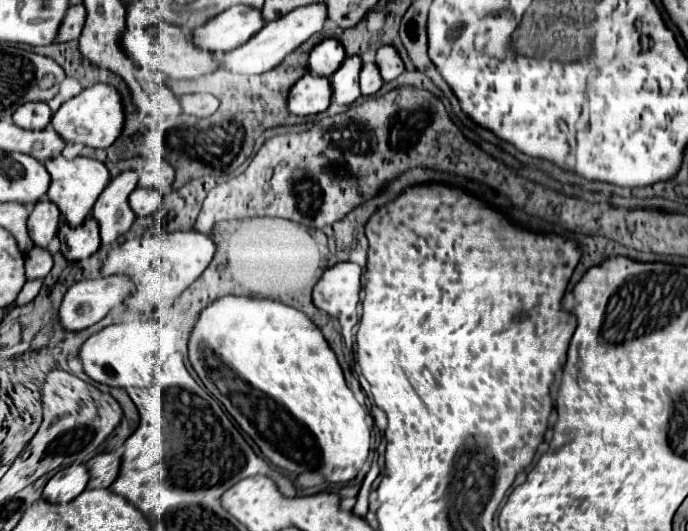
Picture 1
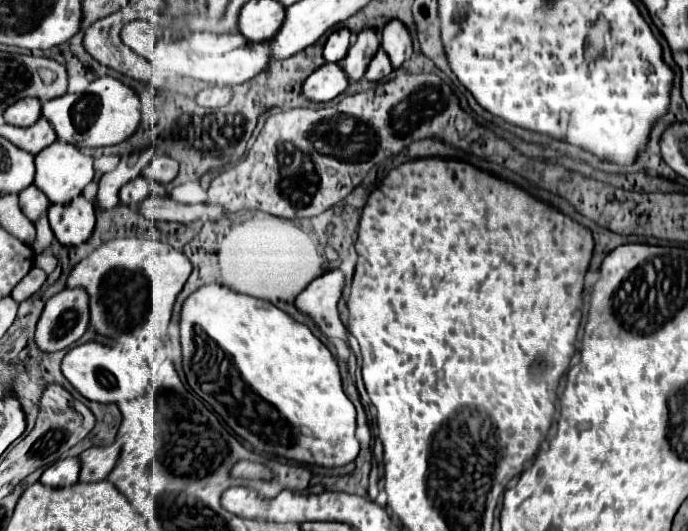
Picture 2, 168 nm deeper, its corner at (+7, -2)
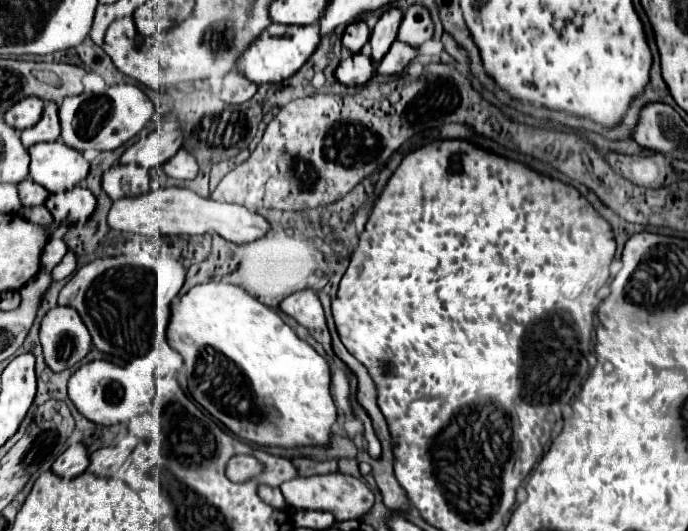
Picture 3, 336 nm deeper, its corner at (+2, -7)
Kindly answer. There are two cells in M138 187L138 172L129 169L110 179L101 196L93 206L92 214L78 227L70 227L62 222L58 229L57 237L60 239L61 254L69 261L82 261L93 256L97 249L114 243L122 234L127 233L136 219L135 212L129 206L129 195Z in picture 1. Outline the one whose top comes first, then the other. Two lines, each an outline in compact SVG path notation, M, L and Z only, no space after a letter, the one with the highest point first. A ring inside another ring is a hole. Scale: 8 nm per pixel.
M129 169L110 179L93 206L93 218L98 221L101 245L114 243L127 233L136 219L129 206L129 195L138 187L138 172Z
M89 216L78 227L70 227L62 222L57 233L60 239L61 254L69 261L82 261L93 256L101 246L101 236L98 221Z

